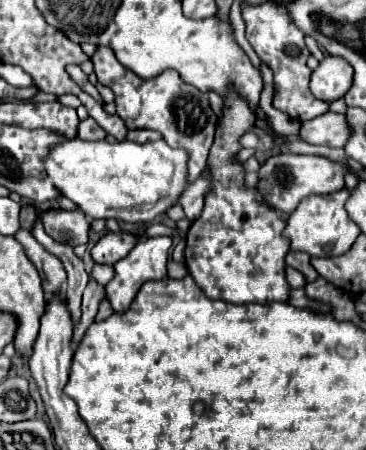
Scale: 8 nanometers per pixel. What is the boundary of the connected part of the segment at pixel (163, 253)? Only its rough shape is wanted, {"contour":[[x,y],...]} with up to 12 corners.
{"contour":[[146,238],[114,264],[106,284],[126,312],[144,282],[166,278],[172,238]]}

